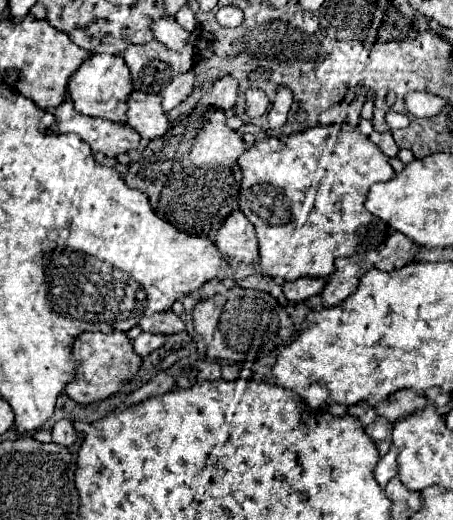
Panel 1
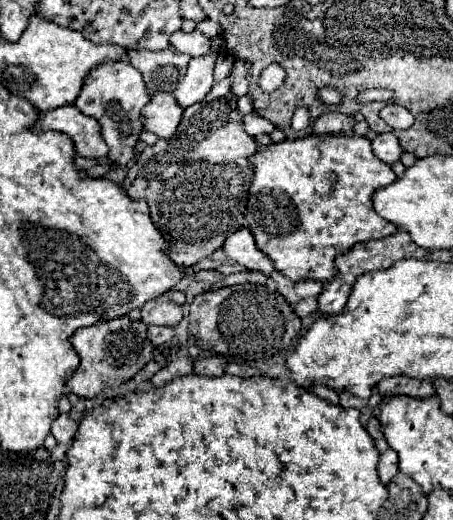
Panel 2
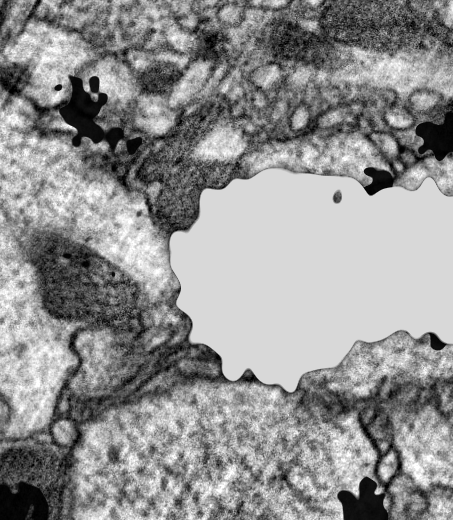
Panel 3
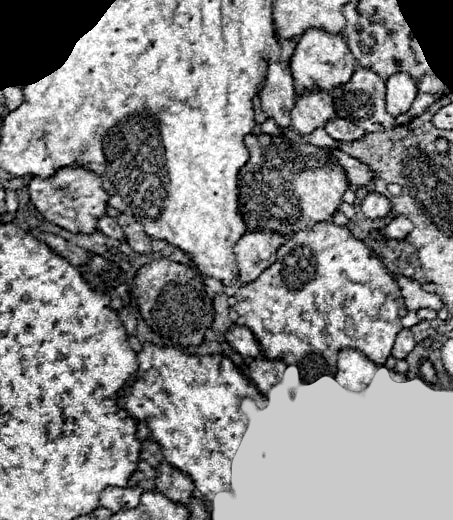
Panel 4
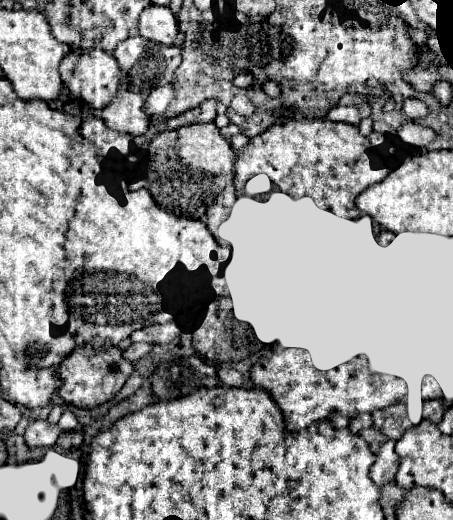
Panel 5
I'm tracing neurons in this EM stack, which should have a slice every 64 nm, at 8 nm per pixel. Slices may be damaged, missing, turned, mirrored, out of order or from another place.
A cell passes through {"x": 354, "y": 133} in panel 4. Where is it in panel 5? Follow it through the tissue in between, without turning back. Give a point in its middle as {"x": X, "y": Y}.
{"x": 156, "y": 103}

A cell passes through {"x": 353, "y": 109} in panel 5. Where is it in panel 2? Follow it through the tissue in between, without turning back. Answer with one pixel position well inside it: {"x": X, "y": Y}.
{"x": 332, "y": 123}

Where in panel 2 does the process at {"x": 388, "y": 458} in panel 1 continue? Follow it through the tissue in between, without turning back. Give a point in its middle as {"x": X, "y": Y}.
{"x": 389, "y": 466}

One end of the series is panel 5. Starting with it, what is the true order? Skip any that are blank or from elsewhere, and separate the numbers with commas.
5, 4, 1, 3, 2

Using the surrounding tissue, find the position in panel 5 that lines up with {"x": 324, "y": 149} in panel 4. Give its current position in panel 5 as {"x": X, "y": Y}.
{"x": 175, "y": 122}

